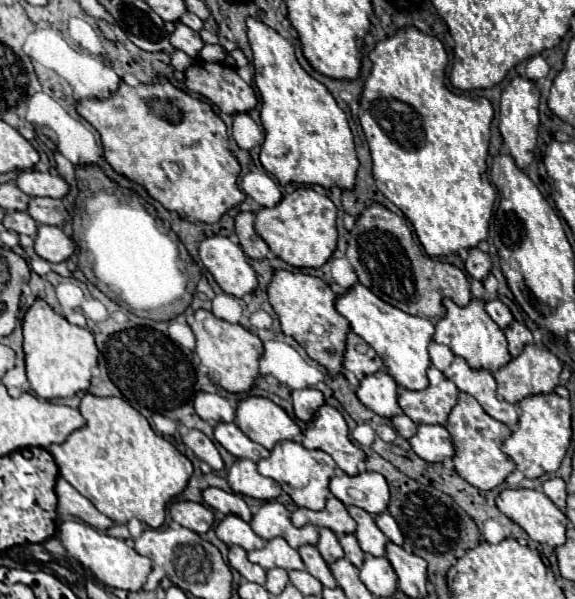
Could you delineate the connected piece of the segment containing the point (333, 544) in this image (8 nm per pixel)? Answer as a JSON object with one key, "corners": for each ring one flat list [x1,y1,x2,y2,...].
{"corners":[[318,528,318,532,320,532,320,540,318,540,316,548,324,556,324,560,330,564,330,562,342,558,344,556,344,550,340,548,336,534,330,528]]}

